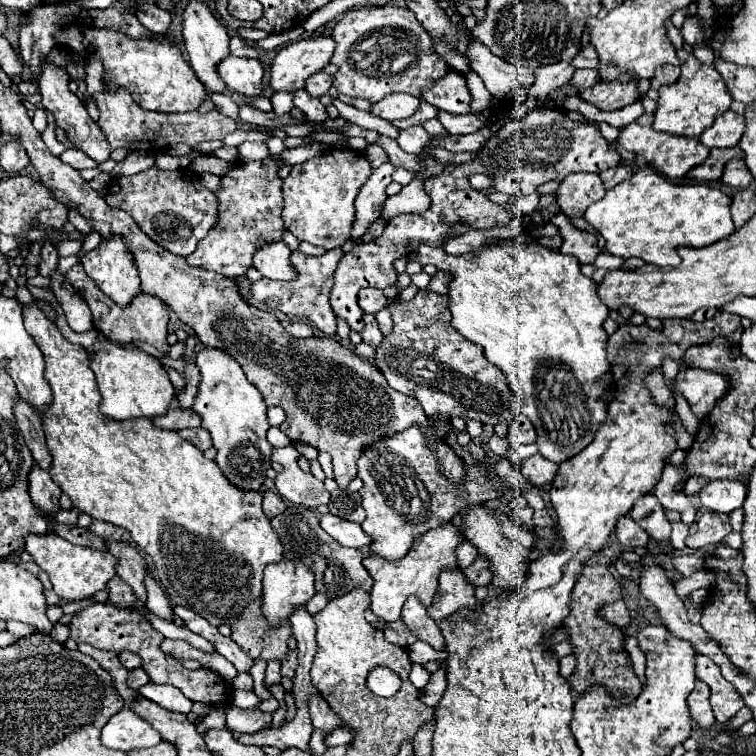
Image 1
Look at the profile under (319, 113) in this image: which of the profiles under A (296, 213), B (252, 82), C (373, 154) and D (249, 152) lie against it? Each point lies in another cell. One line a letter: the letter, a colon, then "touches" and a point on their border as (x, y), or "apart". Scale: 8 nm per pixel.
A: apart
B: apart
C: apart
D: apart

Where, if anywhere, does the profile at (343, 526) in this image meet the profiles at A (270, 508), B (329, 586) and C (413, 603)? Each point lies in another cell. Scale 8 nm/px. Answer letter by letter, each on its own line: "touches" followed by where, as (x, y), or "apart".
A: apart
B: touches (336, 540)
C: apart

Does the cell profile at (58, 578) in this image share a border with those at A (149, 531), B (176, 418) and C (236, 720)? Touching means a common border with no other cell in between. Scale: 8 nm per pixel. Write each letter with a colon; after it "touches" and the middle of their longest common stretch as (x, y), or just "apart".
A: apart
B: apart
C: apart

